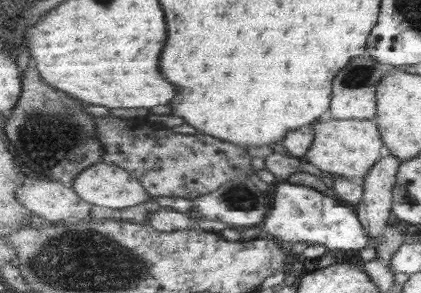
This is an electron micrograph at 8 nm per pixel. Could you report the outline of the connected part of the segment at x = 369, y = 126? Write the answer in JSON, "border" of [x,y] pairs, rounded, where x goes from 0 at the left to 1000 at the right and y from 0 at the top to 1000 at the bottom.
{"border":[[[777,399],[743,427],[748,478],[720,543],[762,584],[853,618],[862,614],[914,529],[905,440],[886,410],[800,410]]]}

